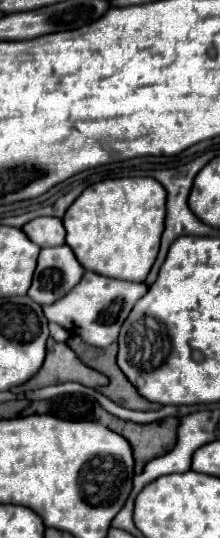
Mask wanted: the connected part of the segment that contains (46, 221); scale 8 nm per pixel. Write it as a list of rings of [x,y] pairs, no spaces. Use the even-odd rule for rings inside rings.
[[[34,218],[22,226],[26,236],[40,248],[64,244],[66,230],[60,218]]]

